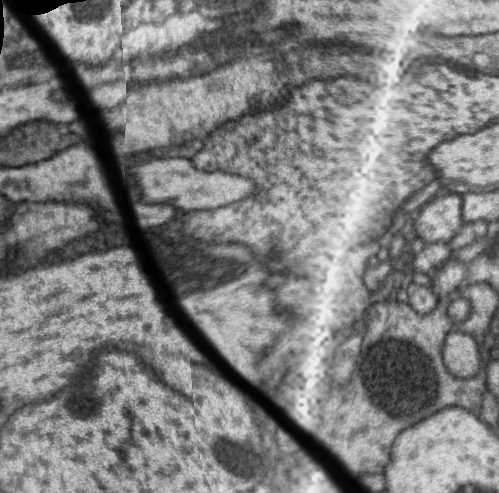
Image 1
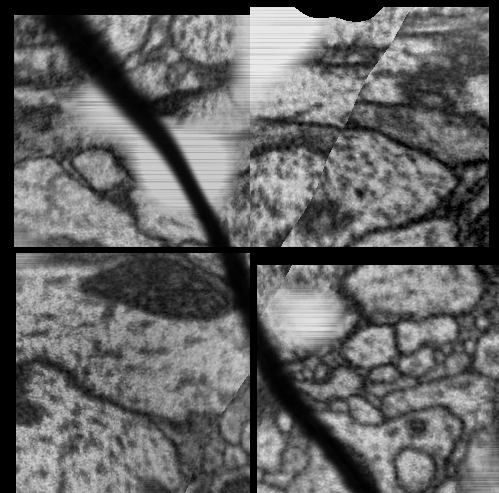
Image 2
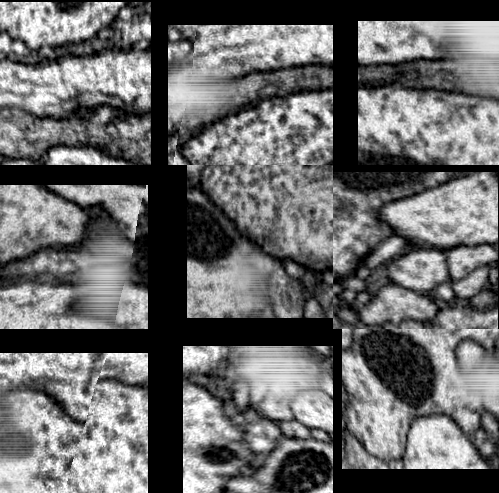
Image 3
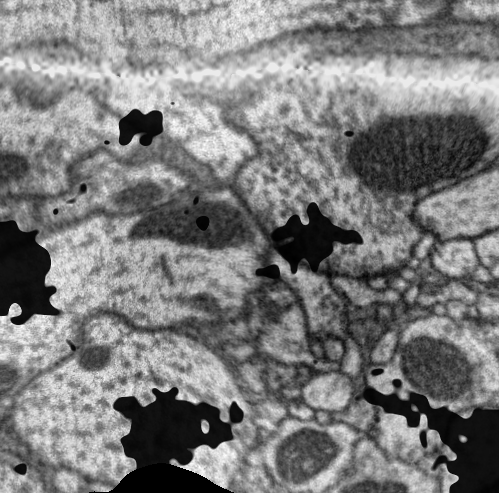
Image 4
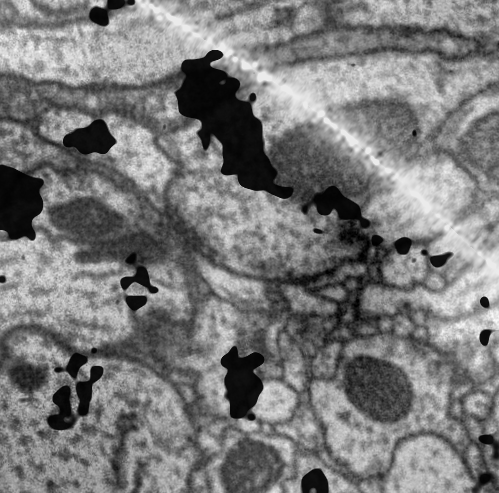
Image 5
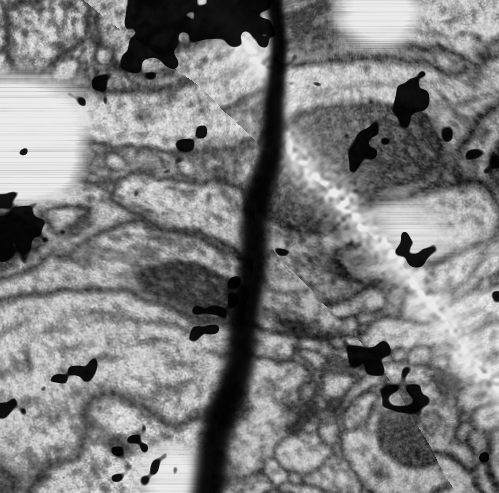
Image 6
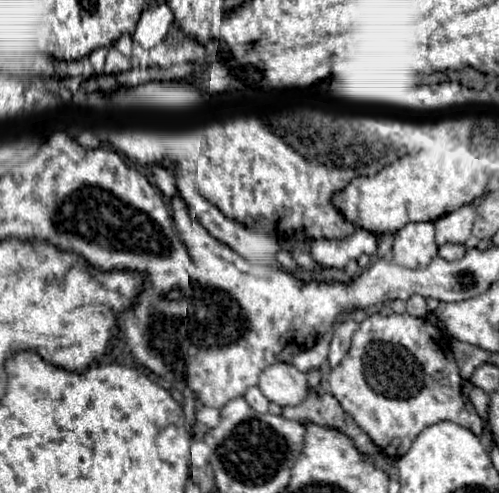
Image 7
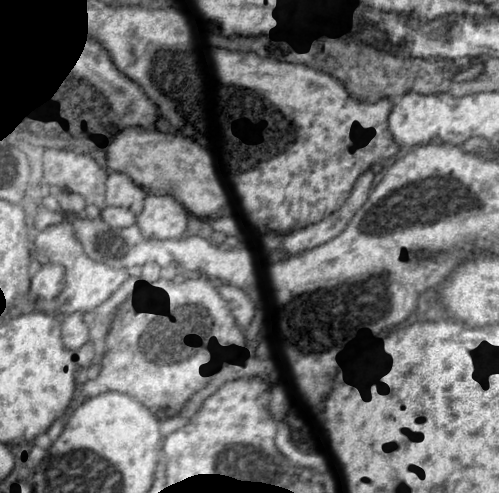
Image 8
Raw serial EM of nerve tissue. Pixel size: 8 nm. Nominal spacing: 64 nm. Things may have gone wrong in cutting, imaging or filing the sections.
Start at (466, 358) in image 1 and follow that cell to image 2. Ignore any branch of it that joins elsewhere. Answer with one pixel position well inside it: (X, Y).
(414, 467)

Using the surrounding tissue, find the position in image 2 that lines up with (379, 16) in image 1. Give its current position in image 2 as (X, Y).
(323, 87)

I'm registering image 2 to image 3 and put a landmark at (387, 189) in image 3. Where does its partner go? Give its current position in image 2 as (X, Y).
(325, 242)

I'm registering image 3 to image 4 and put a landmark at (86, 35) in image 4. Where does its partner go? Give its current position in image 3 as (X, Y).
(28, 100)

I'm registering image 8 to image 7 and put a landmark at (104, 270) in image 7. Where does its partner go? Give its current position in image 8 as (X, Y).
(432, 241)

